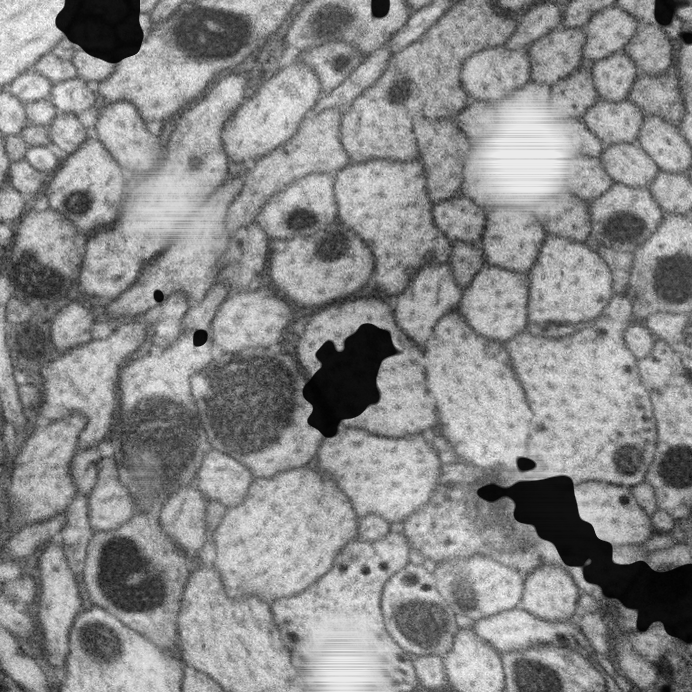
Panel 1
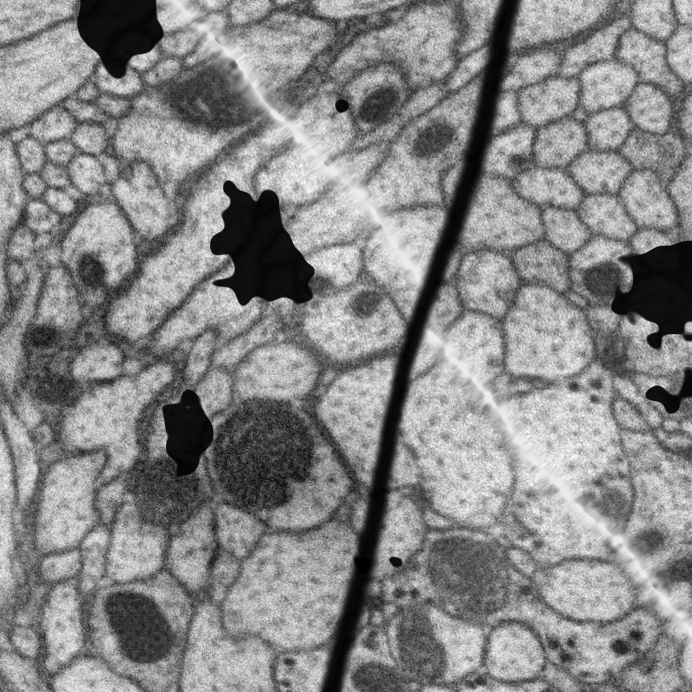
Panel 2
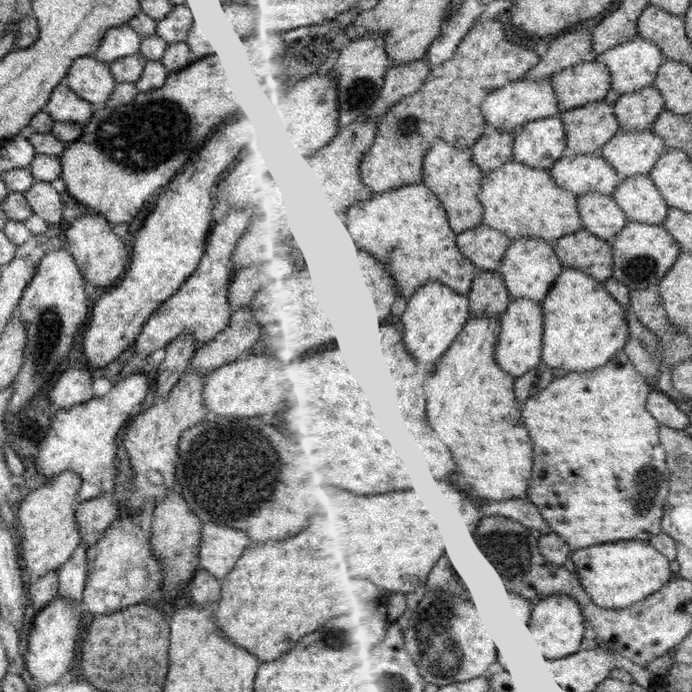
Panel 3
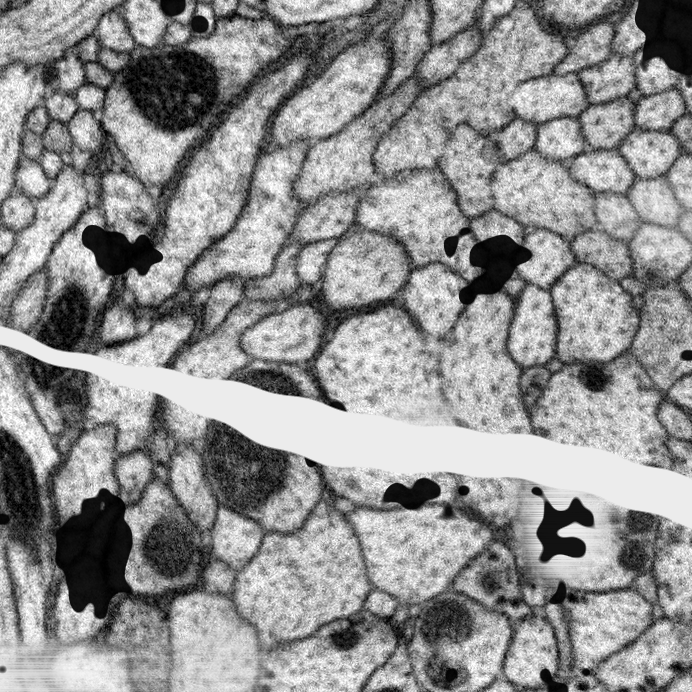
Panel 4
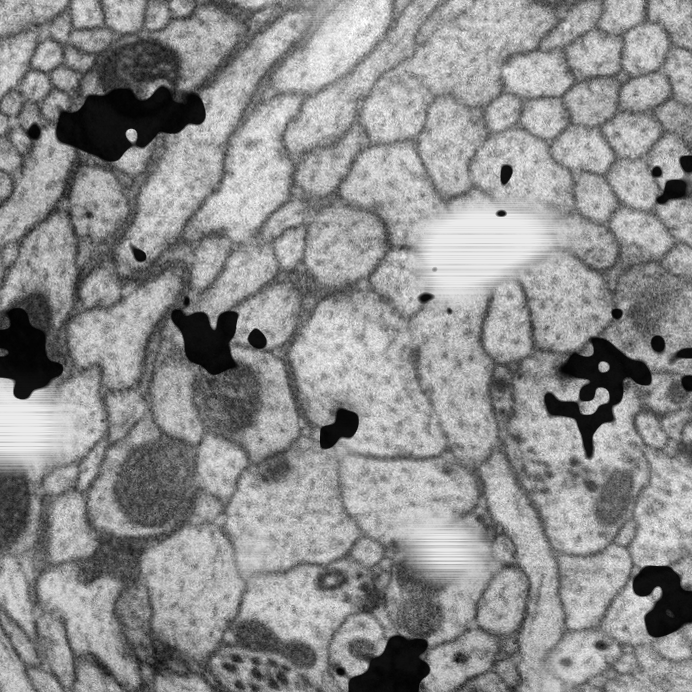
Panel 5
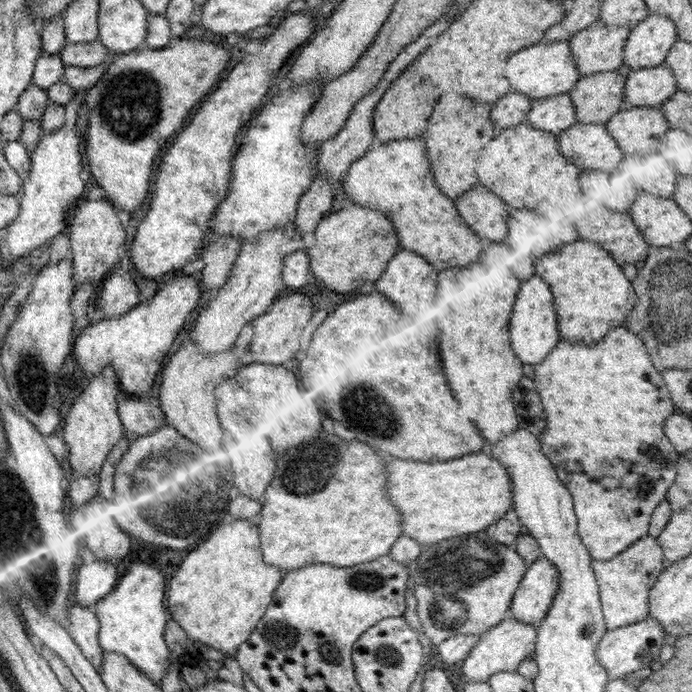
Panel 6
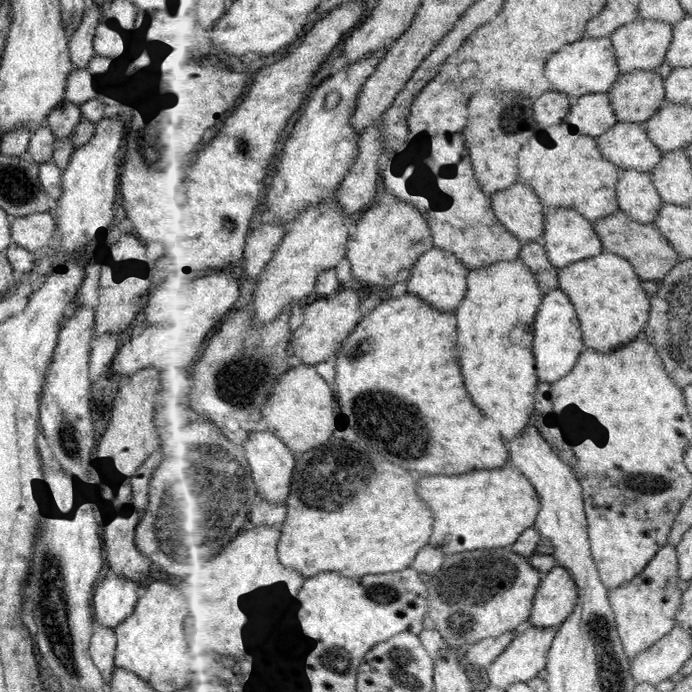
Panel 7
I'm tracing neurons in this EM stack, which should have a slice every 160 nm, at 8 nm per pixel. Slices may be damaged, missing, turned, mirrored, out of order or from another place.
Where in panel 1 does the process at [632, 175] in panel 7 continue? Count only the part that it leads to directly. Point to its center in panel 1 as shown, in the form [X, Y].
[586, 177]

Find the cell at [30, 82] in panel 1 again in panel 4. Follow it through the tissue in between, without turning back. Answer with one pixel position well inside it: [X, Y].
[68, 75]

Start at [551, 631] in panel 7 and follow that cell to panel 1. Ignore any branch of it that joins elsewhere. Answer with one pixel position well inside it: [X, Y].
[476, 671]

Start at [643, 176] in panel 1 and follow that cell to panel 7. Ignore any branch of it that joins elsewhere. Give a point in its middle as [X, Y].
[674, 180]

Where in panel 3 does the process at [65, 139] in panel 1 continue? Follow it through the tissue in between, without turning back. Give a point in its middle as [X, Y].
[43, 198]

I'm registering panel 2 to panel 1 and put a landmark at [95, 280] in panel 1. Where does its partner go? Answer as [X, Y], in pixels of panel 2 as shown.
[108, 330]

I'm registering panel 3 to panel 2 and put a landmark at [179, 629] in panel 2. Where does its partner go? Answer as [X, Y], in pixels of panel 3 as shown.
[152, 657]

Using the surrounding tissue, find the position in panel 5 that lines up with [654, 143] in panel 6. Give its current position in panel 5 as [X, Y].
[657, 139]

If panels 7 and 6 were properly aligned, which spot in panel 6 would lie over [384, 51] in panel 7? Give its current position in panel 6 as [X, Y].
[355, 44]

